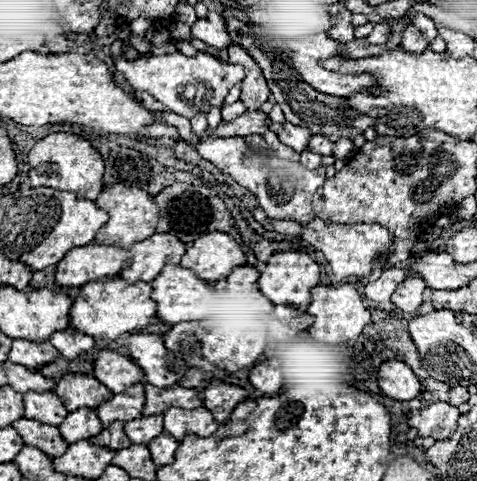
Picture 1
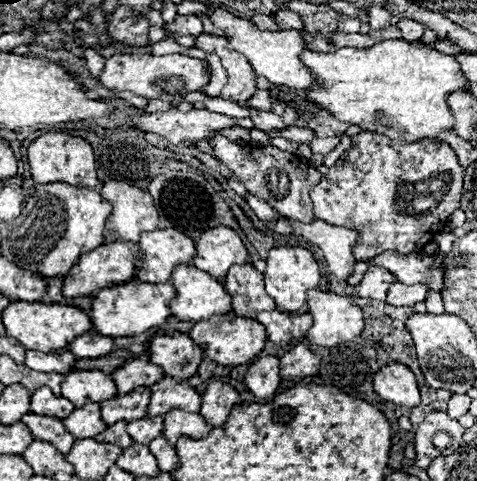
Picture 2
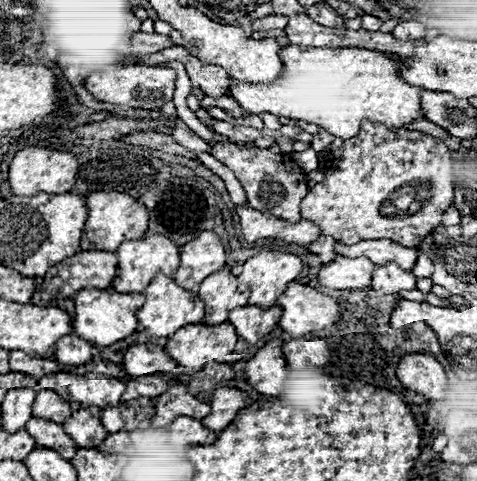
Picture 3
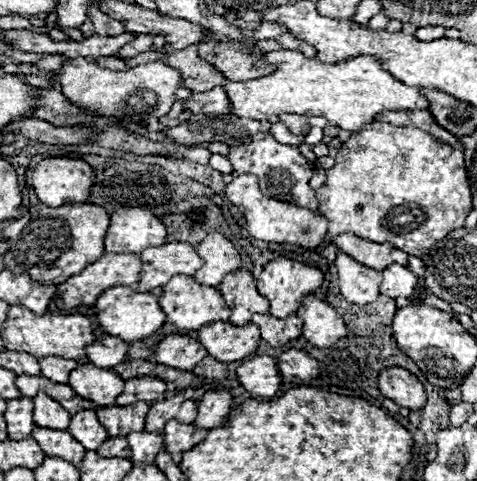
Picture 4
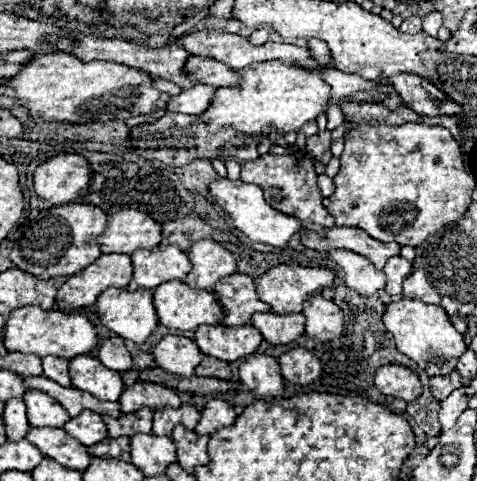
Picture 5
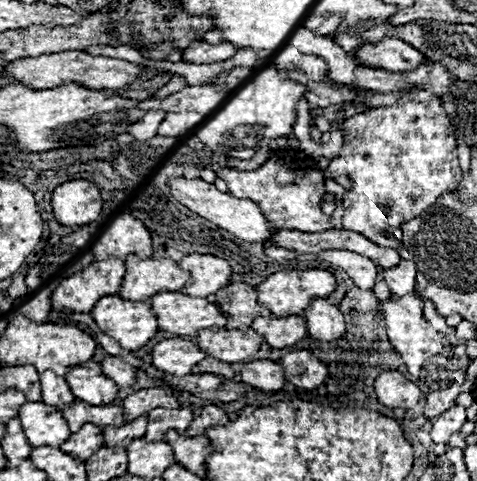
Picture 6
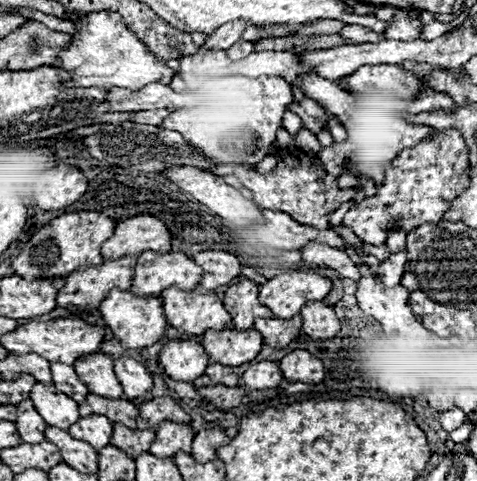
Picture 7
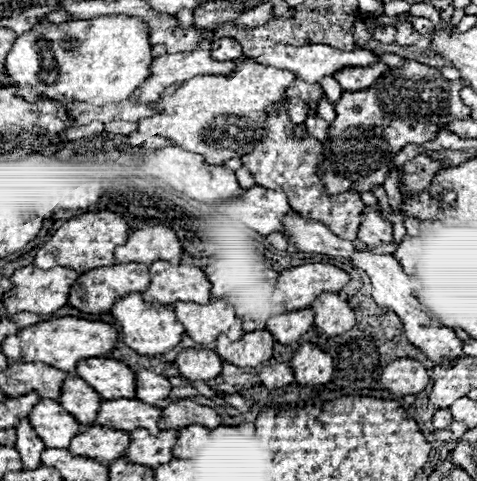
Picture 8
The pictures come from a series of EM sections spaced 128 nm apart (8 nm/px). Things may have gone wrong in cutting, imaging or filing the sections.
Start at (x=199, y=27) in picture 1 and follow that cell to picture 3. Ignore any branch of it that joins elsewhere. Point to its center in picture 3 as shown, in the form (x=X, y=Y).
(x=141, y=44)

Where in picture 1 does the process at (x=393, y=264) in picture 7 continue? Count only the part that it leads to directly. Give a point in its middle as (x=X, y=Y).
(x=410, y=297)

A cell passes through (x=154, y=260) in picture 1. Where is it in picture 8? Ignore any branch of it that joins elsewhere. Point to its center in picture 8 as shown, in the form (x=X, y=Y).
(x=184, y=283)

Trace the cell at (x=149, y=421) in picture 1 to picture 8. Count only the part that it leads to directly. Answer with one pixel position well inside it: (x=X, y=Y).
(x=184, y=477)

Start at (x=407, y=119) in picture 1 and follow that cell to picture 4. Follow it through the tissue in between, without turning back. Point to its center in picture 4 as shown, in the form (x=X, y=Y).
(x=346, y=95)

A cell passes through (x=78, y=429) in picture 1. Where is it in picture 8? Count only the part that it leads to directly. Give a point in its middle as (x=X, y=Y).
(x=100, y=442)

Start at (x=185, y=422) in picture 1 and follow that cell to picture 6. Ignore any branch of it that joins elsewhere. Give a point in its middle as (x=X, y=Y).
(x=191, y=452)

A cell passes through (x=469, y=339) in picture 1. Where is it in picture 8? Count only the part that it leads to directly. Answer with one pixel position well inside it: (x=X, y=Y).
(x=393, y=289)

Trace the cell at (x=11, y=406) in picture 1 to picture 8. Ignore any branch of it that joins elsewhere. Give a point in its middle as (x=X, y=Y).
(x=28, y=445)

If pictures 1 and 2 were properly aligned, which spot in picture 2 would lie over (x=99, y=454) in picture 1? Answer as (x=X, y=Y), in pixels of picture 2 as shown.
(x=101, y=447)

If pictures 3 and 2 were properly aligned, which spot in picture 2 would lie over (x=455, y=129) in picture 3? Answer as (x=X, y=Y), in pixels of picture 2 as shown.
(x=460, y=133)

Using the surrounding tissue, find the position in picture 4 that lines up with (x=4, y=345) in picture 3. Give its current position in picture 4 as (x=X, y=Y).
(x=23, y=347)

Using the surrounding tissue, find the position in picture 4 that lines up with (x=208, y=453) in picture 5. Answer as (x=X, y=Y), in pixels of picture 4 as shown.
(x=201, y=453)

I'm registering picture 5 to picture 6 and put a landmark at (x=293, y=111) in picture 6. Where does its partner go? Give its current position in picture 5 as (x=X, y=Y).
(x=299, y=107)

